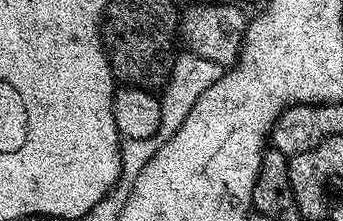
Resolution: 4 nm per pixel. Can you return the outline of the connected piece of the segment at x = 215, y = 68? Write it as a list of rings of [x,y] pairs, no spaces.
[[[195,56],[187,57],[177,57],[176,62],[172,66],[172,75],[168,78],[168,83],[162,88],[162,97],[160,98],[161,123],[158,124],[154,134],[146,136],[145,139],[124,138],[121,141],[121,183],[130,184],[134,180],[138,180],[138,172],[142,172],[142,168],[146,168],[146,164],[150,164],[154,152],[158,152],[158,148],[162,148],[162,144],[167,142],[169,133],[175,130],[178,125],[178,119],[186,117],[190,112],[190,108],[194,108],[198,96],[202,96],[202,92],[206,92],[206,88],[210,88],[210,84],[214,84],[220,79],[222,67],[214,64],[214,60],[206,60],[205,58],[197,58]]]

